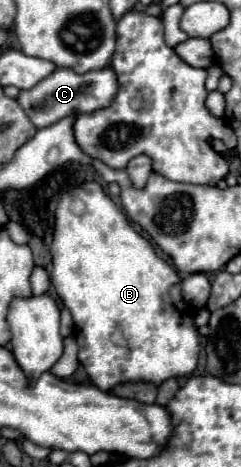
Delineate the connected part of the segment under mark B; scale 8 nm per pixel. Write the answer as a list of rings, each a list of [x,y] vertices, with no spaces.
[[[83,183],[61,197],[55,213],[51,255],[51,283],[61,303],[73,315],[75,339],[79,343],[79,363],[85,367],[93,385],[103,391],[127,381],[161,385],[167,379],[189,377],[195,371],[199,359],[199,331],[195,327],[195,311],[183,301],[177,271],[155,253],[153,245],[145,237],[131,227],[123,211],[119,211],[117,205],[103,193],[99,183]]]

